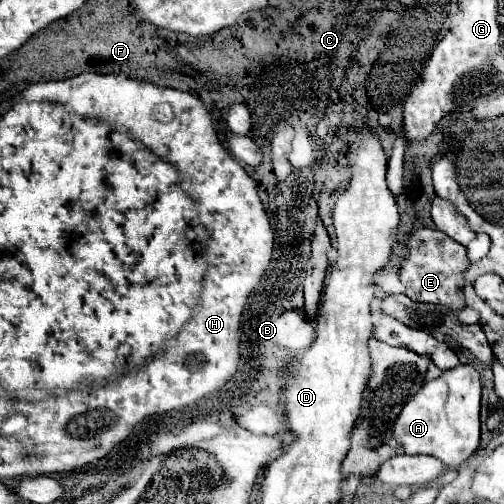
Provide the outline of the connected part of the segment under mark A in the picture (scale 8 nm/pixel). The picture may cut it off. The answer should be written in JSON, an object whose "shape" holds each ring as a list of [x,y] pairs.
{"shape":[[[458,365],[456,369],[444,371],[438,379],[424,383],[422,389],[408,399],[392,429],[394,441],[406,455],[432,455],[448,467],[462,465],[480,445],[480,373],[472,365]]]}

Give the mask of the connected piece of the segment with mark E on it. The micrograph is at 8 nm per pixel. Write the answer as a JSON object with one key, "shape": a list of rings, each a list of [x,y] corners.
{"shape":[[[418,229],[408,239],[408,253],[400,267],[400,281],[406,287],[406,295],[418,303],[436,303],[450,307],[452,311],[464,309],[464,271],[470,267],[466,259],[466,247],[446,237],[438,229]]]}

